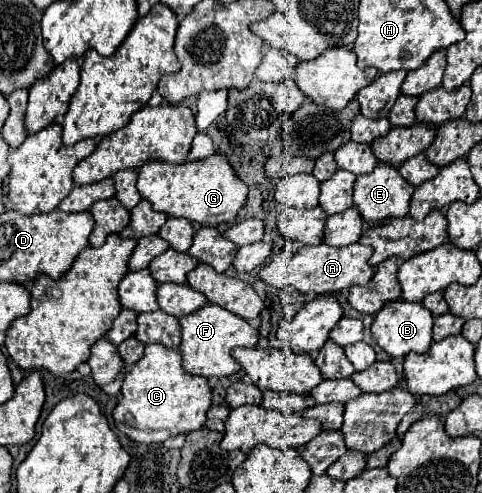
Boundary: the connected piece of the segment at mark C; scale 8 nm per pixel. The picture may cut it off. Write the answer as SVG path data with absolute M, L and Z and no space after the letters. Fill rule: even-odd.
M146 345L144 357L124 375L122 399L114 409L116 427L134 441L162 443L172 435L202 429L212 405L212 389L206 377L184 373L178 349Z

